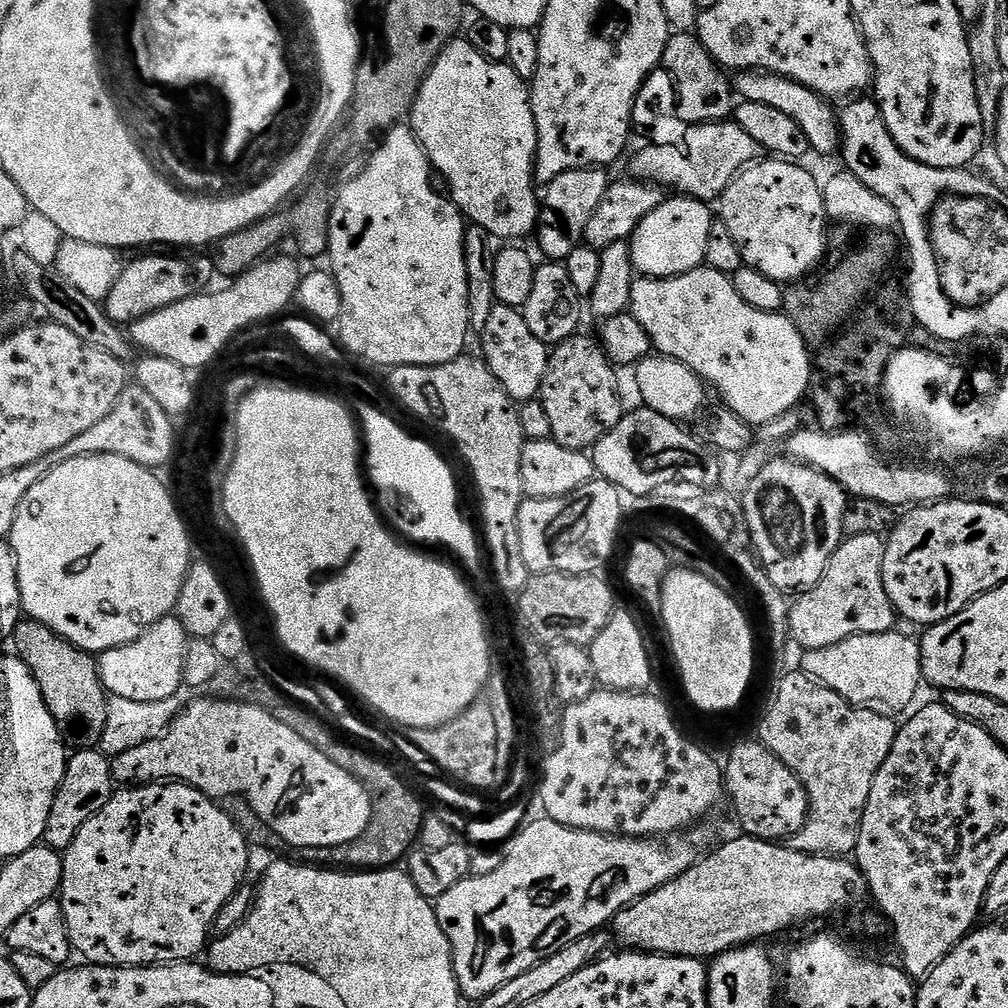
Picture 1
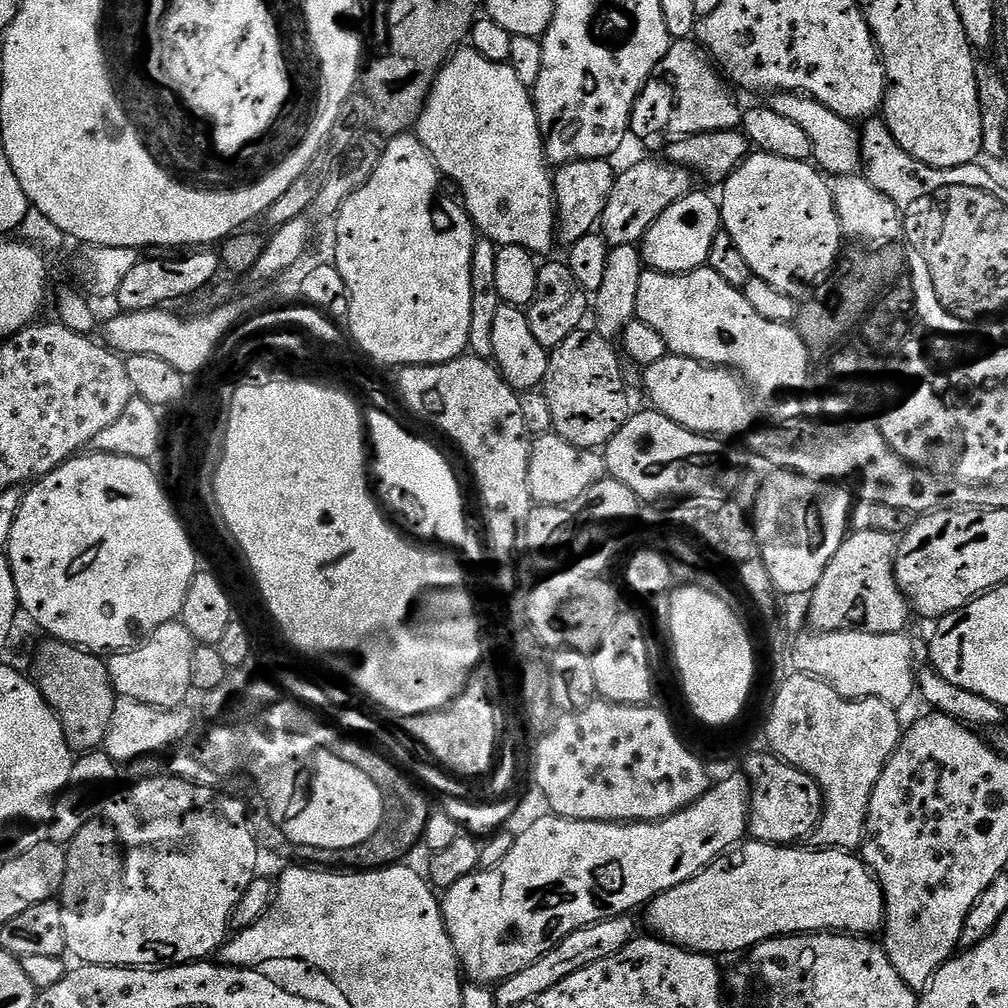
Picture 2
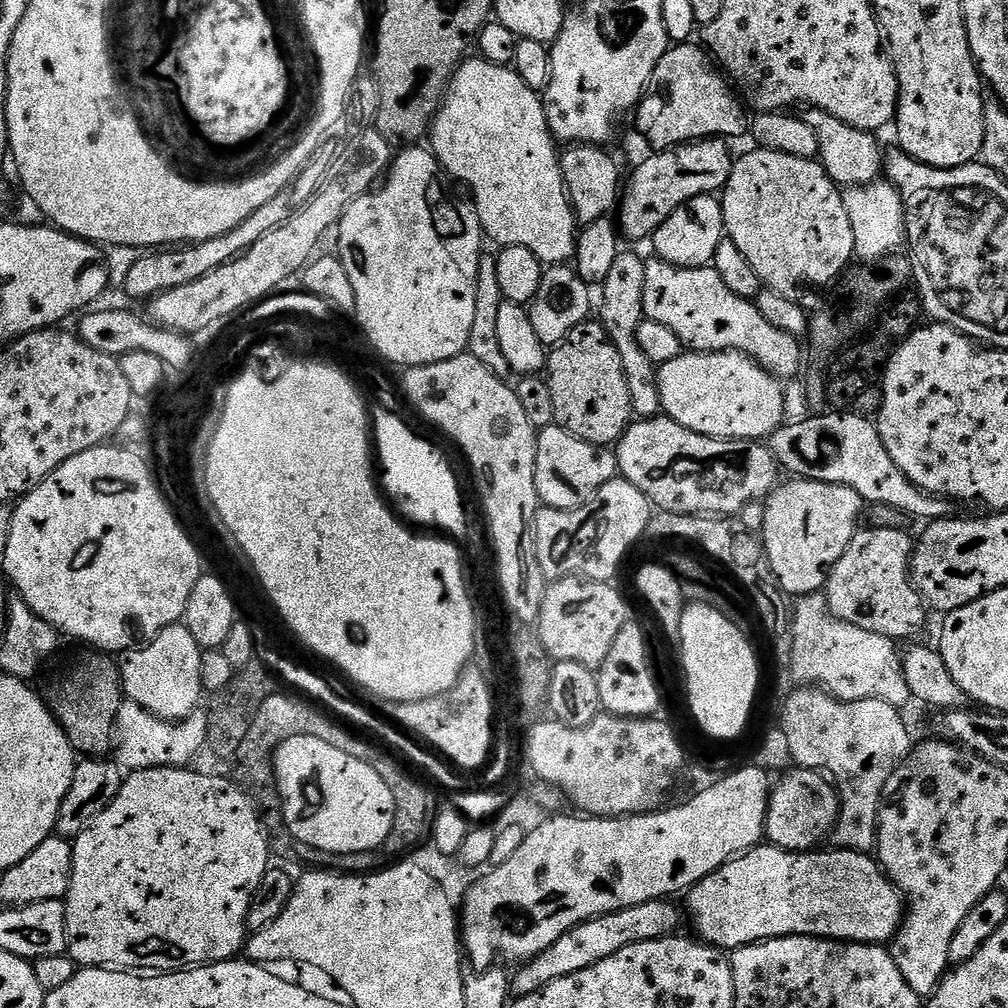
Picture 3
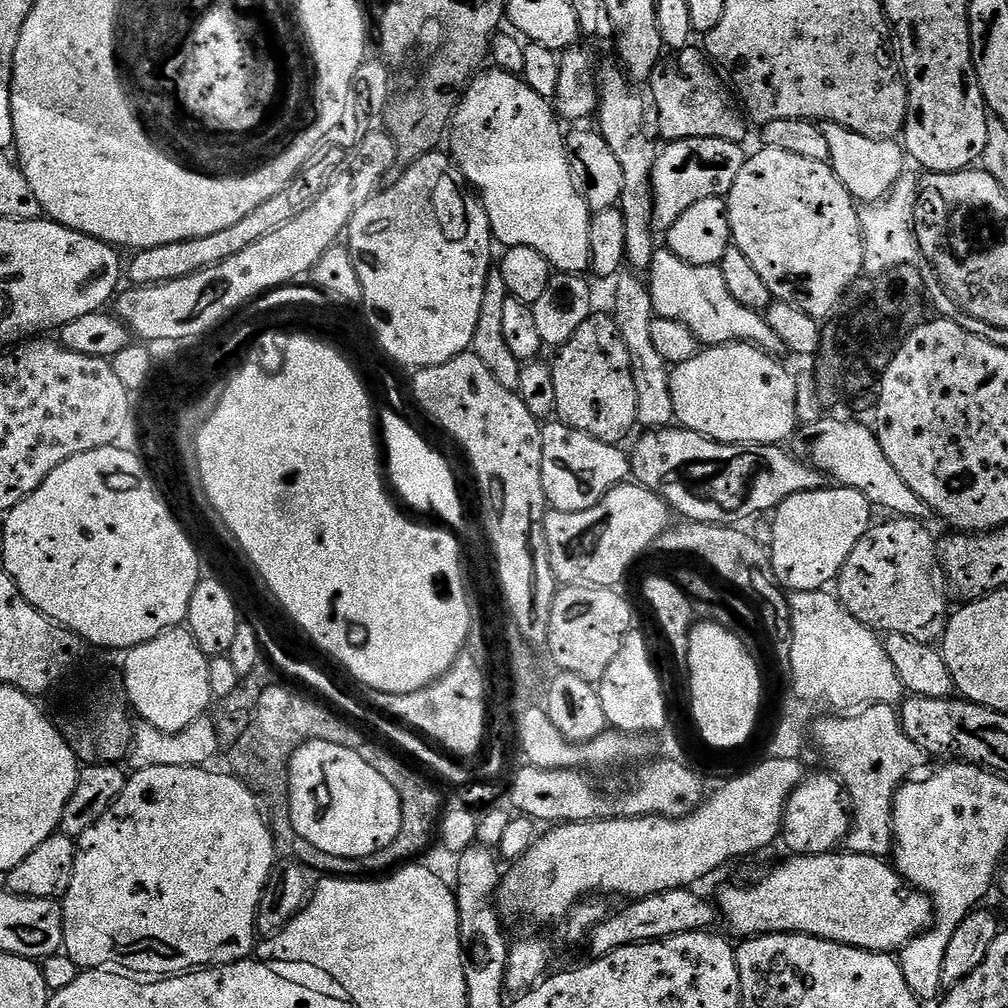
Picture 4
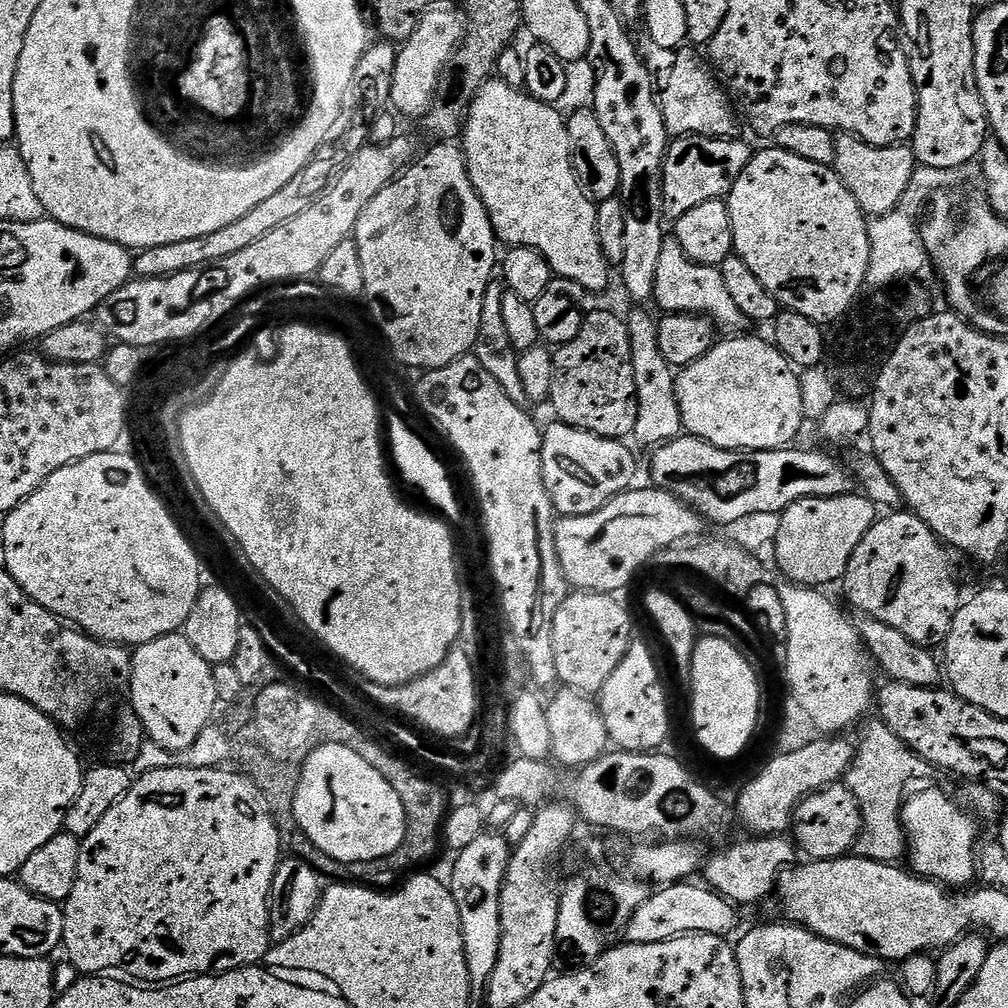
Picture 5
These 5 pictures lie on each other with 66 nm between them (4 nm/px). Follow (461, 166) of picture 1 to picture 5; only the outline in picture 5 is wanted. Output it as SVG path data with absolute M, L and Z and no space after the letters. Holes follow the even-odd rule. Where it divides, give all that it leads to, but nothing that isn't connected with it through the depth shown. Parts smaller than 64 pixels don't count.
M498 78L487 80L478 90L478 94L474 98L474 102L468 111L468 121L464 123L462 133L462 151L464 153L464 161L468 167L468 177L474 186L476 193L482 198L482 202L488 211L488 217L492 223L492 229L496 232L497 241L501 245L508 248L529 248L530 250L538 250L538 254L542 254L546 258L546 262L552 267L553 273L559 279L569 280L570 282L578 282L578 286L584 288L585 293L600 292L608 284L608 271L610 266L604 260L600 244L597 242L596 230L596 210L597 205L585 192L584 187L580 184L580 179L576 177L576 171L572 165L572 151L570 150L570 134L565 117L560 117L559 107L543 104L540 100L536 100L533 96L528 95L527 91L515 88L514 86L506 86L506 82L502 82Z

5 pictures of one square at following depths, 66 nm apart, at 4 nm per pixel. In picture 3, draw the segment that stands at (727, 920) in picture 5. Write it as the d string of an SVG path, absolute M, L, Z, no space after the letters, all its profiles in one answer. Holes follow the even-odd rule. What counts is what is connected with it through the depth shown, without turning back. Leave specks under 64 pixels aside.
M667 899L651 900L638 906L630 906L626 910L611 912L605 916L598 916L595 920L587 920L585 924L579 924L572 928L554 946L542 950L542 954L532 957L531 960L521 963L517 972L513 971L510 976L510 992L513 997L529 996L542 986L554 982L558 978L566 978L578 974L578 970L586 970L602 958L610 958L618 950L626 946L634 946L638 942L650 942L661 940L664 936L671 936L677 931L676 928L682 920L682 912L672 905Z

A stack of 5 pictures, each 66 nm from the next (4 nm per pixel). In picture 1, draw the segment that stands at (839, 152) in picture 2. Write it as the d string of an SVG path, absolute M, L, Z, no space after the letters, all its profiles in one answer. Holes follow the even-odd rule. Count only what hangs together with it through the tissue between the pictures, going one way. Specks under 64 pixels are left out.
M736 72L734 76L734 92L741 101L762 106L774 106L774 110L782 110L786 118L794 118L798 126L806 134L806 142L813 153L820 156L832 156L841 151L842 137L837 109L831 108L829 101L819 96L814 90L802 86L785 76L773 72Z

